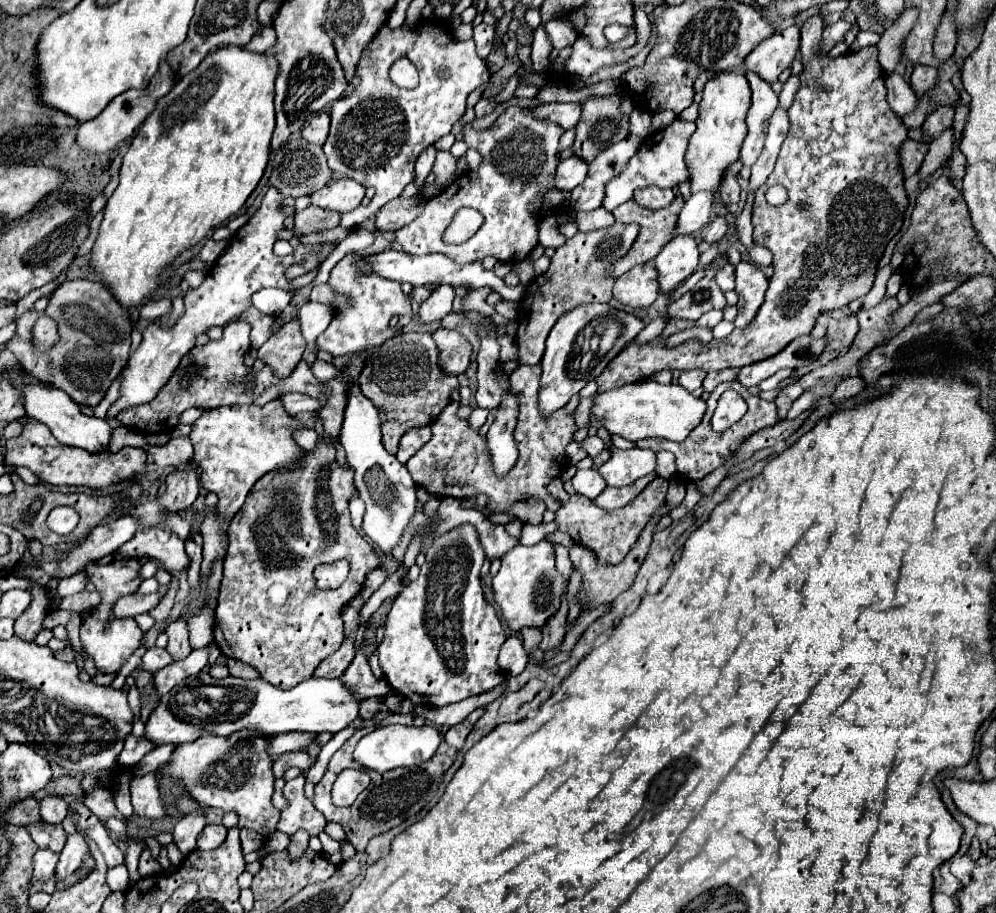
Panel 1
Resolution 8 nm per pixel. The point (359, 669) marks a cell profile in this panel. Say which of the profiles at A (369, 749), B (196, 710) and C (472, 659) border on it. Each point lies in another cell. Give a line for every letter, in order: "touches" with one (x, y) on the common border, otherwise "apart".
A: apart
B: touches (351, 688)
C: touches (387, 683)

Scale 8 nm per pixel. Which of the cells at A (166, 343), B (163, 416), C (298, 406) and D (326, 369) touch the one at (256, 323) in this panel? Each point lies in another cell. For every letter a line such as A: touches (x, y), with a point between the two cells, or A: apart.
A: touches (242, 312)
B: touches (243, 320)
C: apart
D: apart

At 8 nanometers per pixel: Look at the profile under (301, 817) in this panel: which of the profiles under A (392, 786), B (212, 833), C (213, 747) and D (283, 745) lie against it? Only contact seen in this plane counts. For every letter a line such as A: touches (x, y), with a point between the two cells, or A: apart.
A: touches (320, 811)
B: apart
C: touches (278, 820)
D: apart

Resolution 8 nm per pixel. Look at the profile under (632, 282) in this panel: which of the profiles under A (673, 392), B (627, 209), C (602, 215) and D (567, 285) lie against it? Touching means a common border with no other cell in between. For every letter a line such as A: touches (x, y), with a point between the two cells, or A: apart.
A: apart
B: touches (633, 267)
C: apart
D: touches (613, 287)

